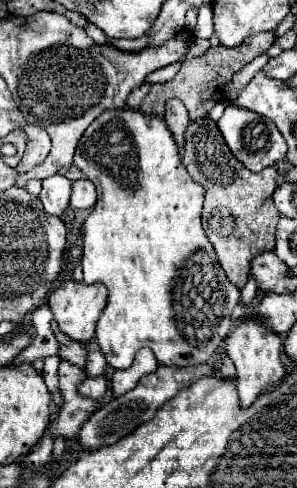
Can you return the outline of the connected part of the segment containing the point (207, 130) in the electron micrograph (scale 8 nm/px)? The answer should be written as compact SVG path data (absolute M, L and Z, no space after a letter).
M209 118L189 124L181 160L191 178L205 188L203 228L217 252L221 268L237 288L243 288L249 278L251 260L257 254L275 248L275 226L281 214L277 212L271 196L277 188L277 168L271 166L257 174L247 170L231 154L217 130L217 124Z

